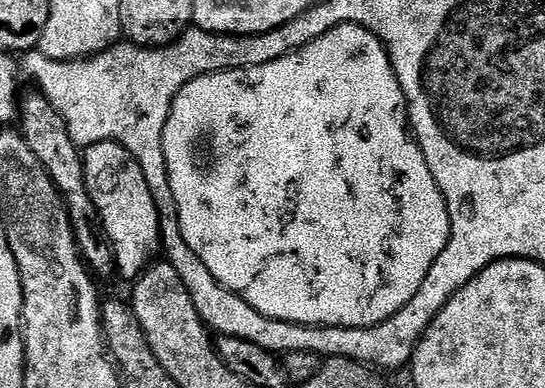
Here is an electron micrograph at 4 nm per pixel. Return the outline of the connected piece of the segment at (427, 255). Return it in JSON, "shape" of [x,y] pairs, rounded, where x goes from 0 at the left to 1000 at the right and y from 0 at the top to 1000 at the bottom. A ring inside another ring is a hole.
{"shape":[[[624,64],[600,90],[582,95],[571,111],[563,111],[556,124],[545,126],[539,137],[519,142],[497,162],[483,162],[475,173],[453,173],[451,178],[413,178],[406,188],[382,188],[371,198],[361,198],[350,214],[343,214],[328,235],[328,245],[317,258],[317,273],[306,307],[306,327],[299,332],[299,399],[306,420],[306,451],[314,461],[314,503],[321,503],[321,534],[328,554],[328,585],[336,595],[336,616],[343,616],[343,637],[372,668],[372,688],[394,709],[394,719],[417,750],[435,755],[439,771],[446,771],[475,812],[495,817],[506,827],[525,827],[543,838],[598,838],[600,843],[637,843],[639,848],[673,848],[688,843],[717,822],[734,796],[747,791],[754,771],[776,740],[776,719],[783,719],[783,704],[813,657],[813,647],[824,624],[824,598],[828,575],[824,572],[824,536],[813,513],[813,492],[806,492],[806,472],[798,472],[798,451],[791,451],[791,430],[783,430],[783,410],[776,410],[776,389],[765,376],[763,361],[754,340],[750,317],[750,268],[743,263],[739,224],[721,180],[721,165],[714,149],[714,137],[706,129],[705,111],[690,95],[677,75],[668,75],[664,64]]]}

